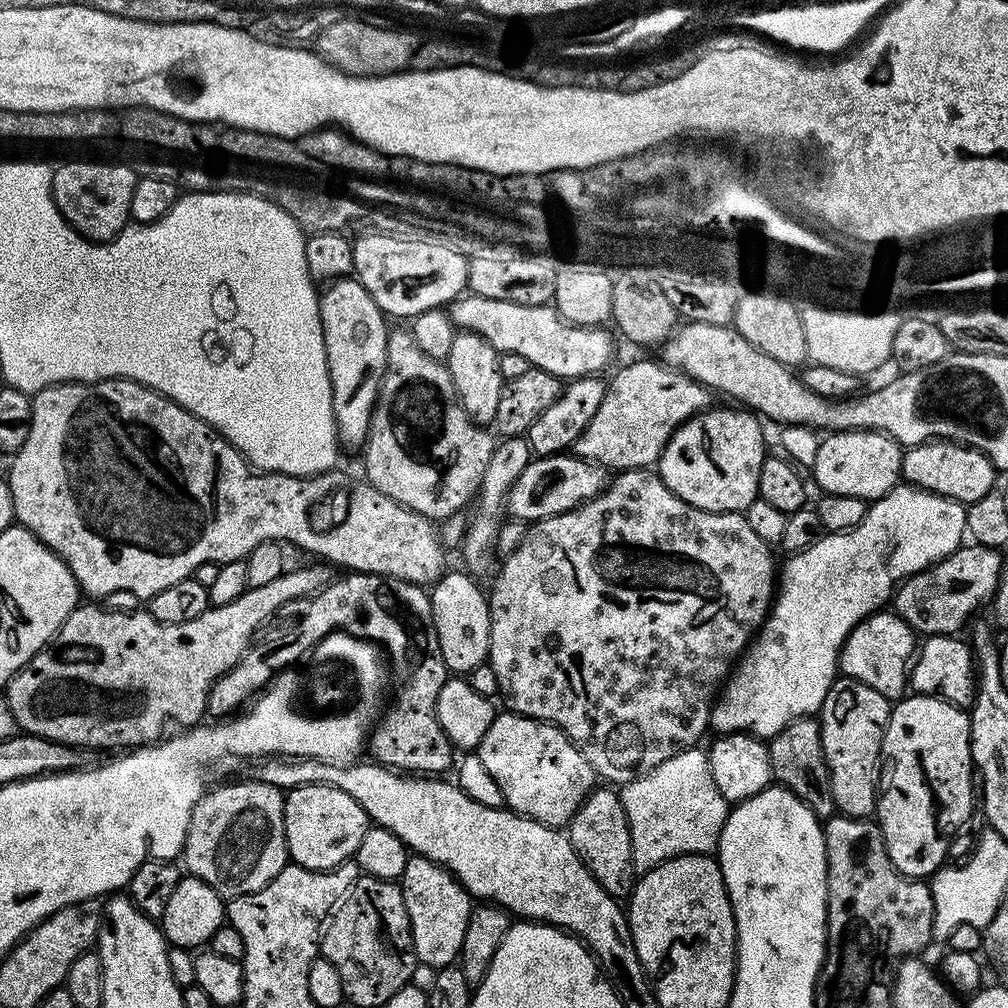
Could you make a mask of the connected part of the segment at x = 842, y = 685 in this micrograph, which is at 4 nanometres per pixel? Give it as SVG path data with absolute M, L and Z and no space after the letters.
M841 675L833 680L820 707L820 737L828 763L837 809L846 816L871 817L876 810L878 781L882 767L884 731L893 705L878 690Z

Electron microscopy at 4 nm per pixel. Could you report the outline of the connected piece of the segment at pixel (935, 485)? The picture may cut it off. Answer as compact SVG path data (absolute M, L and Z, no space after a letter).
M930 440L926 444L905 447L900 458L900 474L905 484L957 500L959 504L965 506L978 502L978 498L983 498L985 494L993 492L998 484L998 479L996 480L998 470L990 462L990 458L986 458L986 454L967 448L964 444L953 444L950 440Z

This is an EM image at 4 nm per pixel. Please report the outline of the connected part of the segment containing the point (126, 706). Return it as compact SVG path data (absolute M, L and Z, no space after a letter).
M324 562L312 563L316 564L296 568L293 572L285 570L274 582L249 588L234 598L234 602L210 606L198 614L198 618L190 618L190 622L163 624L147 610L111 611L104 606L95 608L92 604L73 608L54 643L8 681L6 703L13 721L33 736L69 746L89 744L92 748L116 748L119 744L140 746L155 741L164 724L181 724L184 730L199 725L203 721L200 719L206 716L208 692L249 651L252 635L283 604L311 598L328 587L334 576L333 569Z

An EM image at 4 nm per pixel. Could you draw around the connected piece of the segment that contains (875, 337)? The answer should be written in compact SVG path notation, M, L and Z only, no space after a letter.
M808 306L802 312L802 326L806 330L806 346L808 360L822 366L834 366L838 370L865 374L889 363L892 355L894 334L898 334L901 317L892 312L876 312L871 316L868 312L835 312L832 306Z

